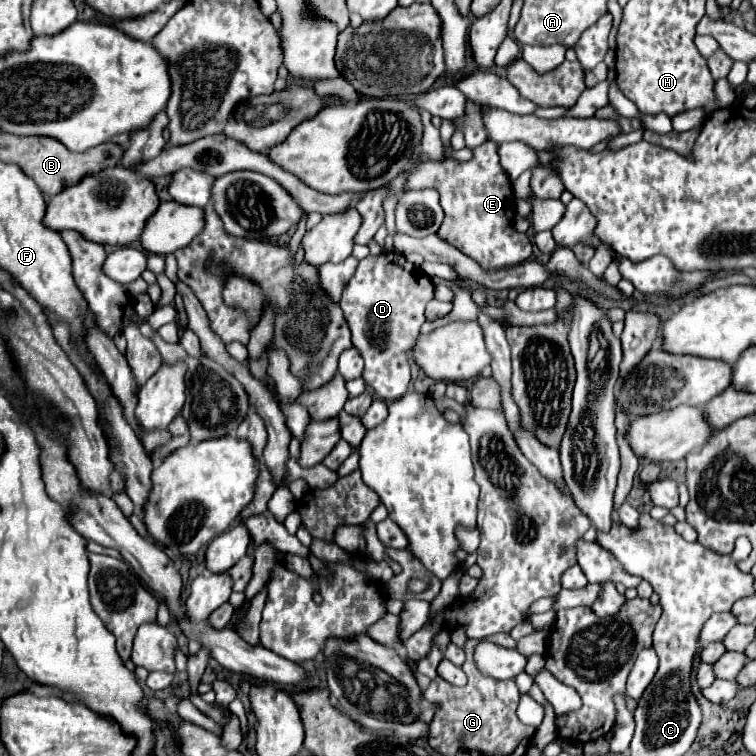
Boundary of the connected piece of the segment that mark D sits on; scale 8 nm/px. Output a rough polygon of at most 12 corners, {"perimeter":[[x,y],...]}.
{"perimeter":[[397,252],[363,258],[339,304],[363,380],[411,380],[431,278]]}

